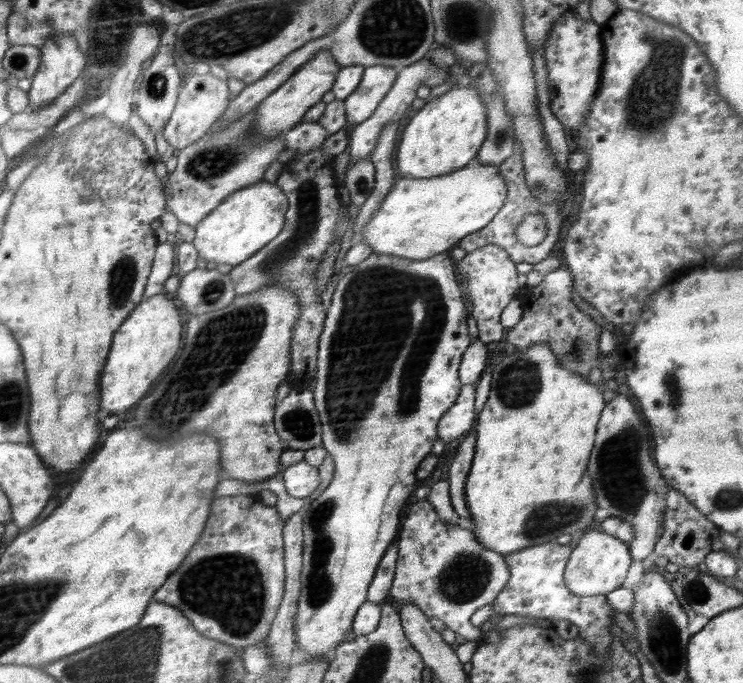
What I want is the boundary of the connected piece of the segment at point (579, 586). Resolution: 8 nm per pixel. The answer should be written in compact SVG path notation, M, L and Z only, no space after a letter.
M602 530L584 533L569 556L568 566L565 568L565 584L570 592L582 596L605 595L620 588L628 574L630 553L623 540Z

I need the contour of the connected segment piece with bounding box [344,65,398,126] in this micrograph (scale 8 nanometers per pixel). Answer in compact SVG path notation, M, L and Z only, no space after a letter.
M388 66L365 67L360 84L344 99L346 126L368 120L394 84L398 72Z

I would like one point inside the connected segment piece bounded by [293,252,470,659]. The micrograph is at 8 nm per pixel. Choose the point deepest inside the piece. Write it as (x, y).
(398, 327)

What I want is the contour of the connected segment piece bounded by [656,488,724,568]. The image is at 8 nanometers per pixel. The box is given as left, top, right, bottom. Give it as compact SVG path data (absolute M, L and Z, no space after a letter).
M674 488L666 492L666 507L668 510L662 526L662 536L657 545L657 556L664 556L669 562L676 563L678 566L691 568L703 564L706 555L711 552L724 550L724 544L720 540L721 529L709 522L681 492L676 492Z

